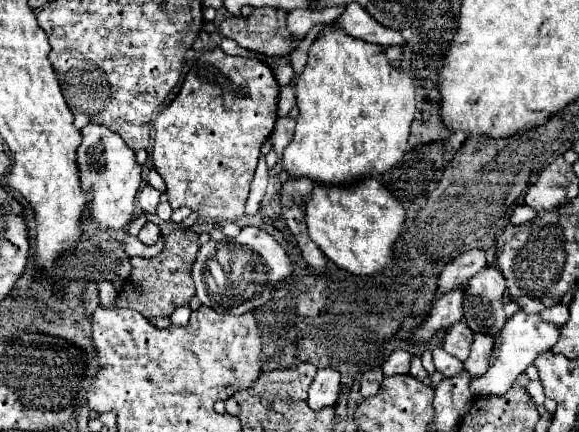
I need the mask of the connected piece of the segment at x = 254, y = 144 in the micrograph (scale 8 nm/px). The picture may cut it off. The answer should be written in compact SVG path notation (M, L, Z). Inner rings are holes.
M221 48L203 52L205 60L191 66L177 98L155 120L153 166L165 182L165 194L173 210L189 206L201 218L237 220L243 216L249 184L253 180L261 144L269 138L277 120L279 84L269 66L257 58L227 56Z

